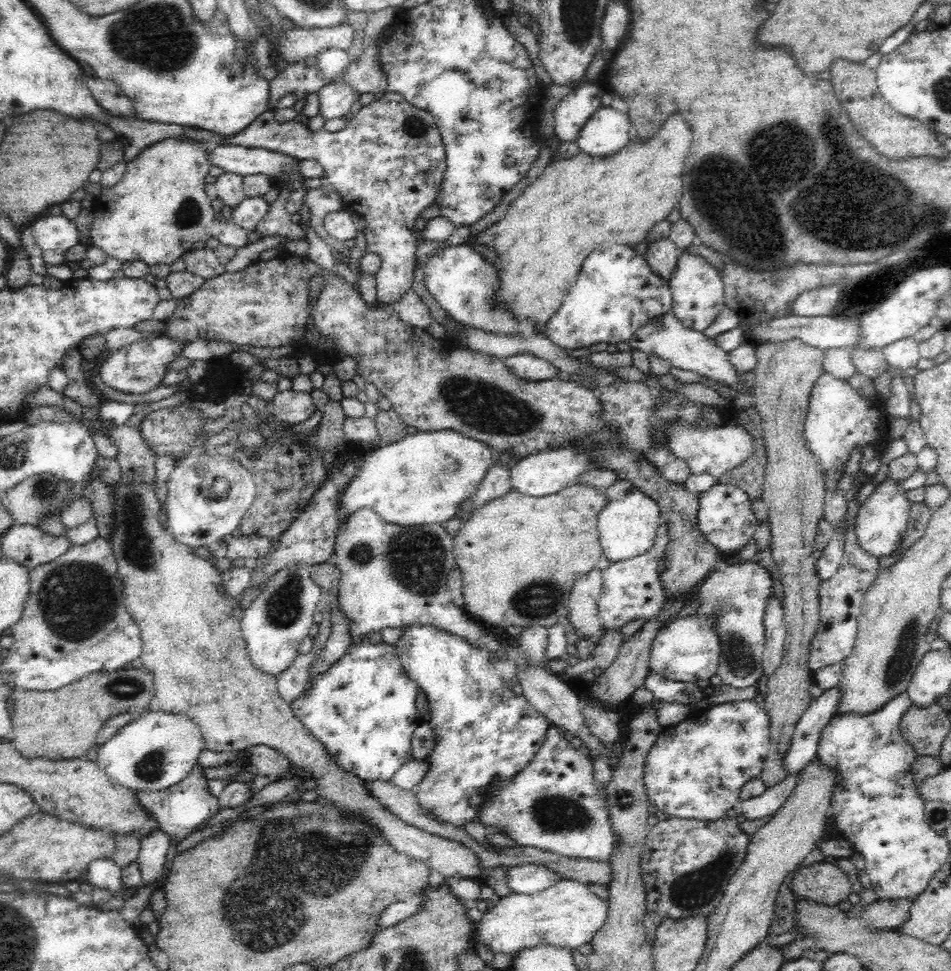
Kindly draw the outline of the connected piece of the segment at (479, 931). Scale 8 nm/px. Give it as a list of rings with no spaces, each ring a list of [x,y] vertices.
[[[565,878],[542,892],[511,892],[501,897],[492,908],[484,912],[482,920],[475,923],[474,946],[487,946],[494,954],[514,954],[539,944],[578,948],[590,944],[594,934],[604,926],[606,916],[608,899],[594,894],[587,884]]]

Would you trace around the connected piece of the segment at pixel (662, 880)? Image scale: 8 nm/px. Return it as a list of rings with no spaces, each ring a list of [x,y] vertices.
[[[667,816],[658,821],[649,827],[640,861],[640,878],[645,886],[646,910],[658,913],[663,919],[710,914],[722,900],[730,878],[746,859],[749,842],[750,835],[740,829],[740,822],[735,818],[722,817],[715,821],[704,821]]]

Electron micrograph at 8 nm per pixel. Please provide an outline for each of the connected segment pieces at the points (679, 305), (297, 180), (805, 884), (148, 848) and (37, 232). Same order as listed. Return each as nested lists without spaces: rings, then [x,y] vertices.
[[[682,249],[678,255],[674,272],[668,280],[671,288],[671,312],[686,327],[704,332],[718,314],[727,306],[725,303],[724,280],[720,271],[706,259]]]
[[[216,145],[212,152],[208,154],[210,165],[218,166],[225,172],[248,176],[248,174],[266,175],[271,180],[277,178],[281,184],[288,184],[292,187],[292,192],[286,200],[286,211],[292,216],[298,214],[300,206],[304,203],[304,197],[308,192],[307,186],[303,186],[305,178],[302,178],[298,171],[298,159],[281,153],[265,150],[264,148],[252,148],[240,145]]]
[[[825,861],[798,868],[790,888],[796,897],[825,905],[838,905],[852,892],[850,878],[844,870]]]
[[[162,829],[149,832],[142,837],[141,850],[136,860],[142,875],[142,885],[152,884],[162,875],[170,843],[170,835]]]
[[[45,213],[44,216],[38,216],[32,223],[35,243],[42,250],[64,253],[80,242],[74,220],[65,216]]]

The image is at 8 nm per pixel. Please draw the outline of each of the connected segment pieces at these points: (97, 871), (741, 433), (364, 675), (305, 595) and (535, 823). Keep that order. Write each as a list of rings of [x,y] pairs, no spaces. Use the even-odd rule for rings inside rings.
[[[96,858],[88,862],[86,876],[92,886],[110,890],[113,896],[121,896],[123,891],[121,868],[113,858]]]
[[[683,418],[664,422],[664,441],[673,457],[686,461],[692,474],[709,474],[716,480],[726,476],[736,466],[742,465],[754,454],[754,437],[734,424],[717,425],[716,428],[701,428],[699,424],[691,424]]]
[[[362,641],[349,650],[339,661],[333,662],[323,673],[311,680],[311,685],[289,704],[294,716],[324,745],[328,756],[338,768],[364,781],[390,781],[390,778],[412,757],[412,734],[422,721],[416,708],[420,685],[408,678],[397,654],[396,646],[384,643],[367,644]]]
[[[308,564],[288,567],[270,578],[258,598],[244,609],[241,620],[248,653],[258,669],[277,677],[293,663],[299,655],[300,644],[309,636],[314,624],[314,612],[317,612],[321,594],[321,587],[312,579]]]
[[[554,725],[545,730],[544,742],[521,771],[509,779],[496,779],[487,786],[487,797],[477,821],[493,826],[518,846],[556,853],[560,857],[610,862],[618,837],[610,823],[606,788],[594,777],[592,759],[574,748]]]

